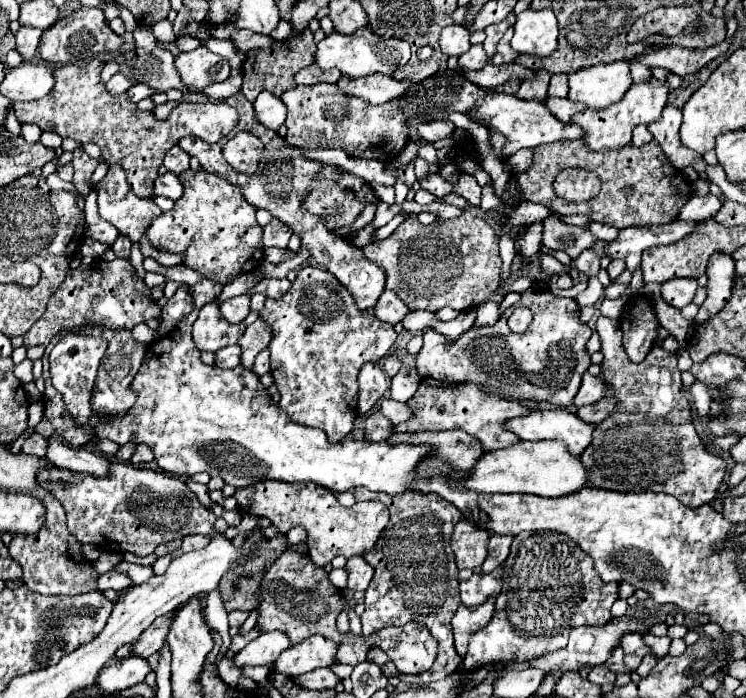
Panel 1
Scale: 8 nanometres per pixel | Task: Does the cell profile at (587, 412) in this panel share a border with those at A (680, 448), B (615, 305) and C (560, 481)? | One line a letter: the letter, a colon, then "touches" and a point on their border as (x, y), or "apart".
A: touches (615, 408)
B: apart
C: apart

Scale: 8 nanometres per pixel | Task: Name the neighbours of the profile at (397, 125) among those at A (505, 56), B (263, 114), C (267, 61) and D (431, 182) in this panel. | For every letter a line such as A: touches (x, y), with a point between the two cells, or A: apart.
A: apart
B: touches (286, 108)
C: touches (287, 90)
D: apart

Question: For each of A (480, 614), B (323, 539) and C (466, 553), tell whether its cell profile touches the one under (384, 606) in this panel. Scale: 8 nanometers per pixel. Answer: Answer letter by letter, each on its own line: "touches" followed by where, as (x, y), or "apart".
A: touches (453, 634)
B: touches (386, 523)
C: touches (450, 543)

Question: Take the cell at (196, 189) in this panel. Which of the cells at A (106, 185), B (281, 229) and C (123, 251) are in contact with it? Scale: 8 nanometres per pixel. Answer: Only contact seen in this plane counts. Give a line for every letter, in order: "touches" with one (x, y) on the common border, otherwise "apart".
A: touches (157, 248)
B: touches (261, 238)
C: apart

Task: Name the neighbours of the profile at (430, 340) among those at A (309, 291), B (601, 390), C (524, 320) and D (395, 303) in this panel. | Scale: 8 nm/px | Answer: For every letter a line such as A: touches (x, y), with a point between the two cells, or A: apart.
A: apart
B: touches (579, 388)
C: touches (512, 312)
D: apart

